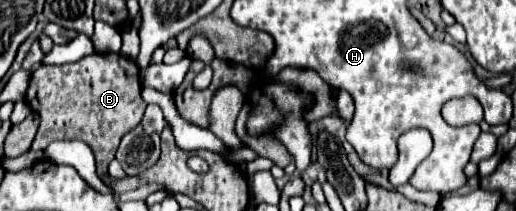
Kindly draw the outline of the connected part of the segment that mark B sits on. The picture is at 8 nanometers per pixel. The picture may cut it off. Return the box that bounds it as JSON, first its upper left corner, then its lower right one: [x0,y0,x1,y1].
[25,52,147,193]

